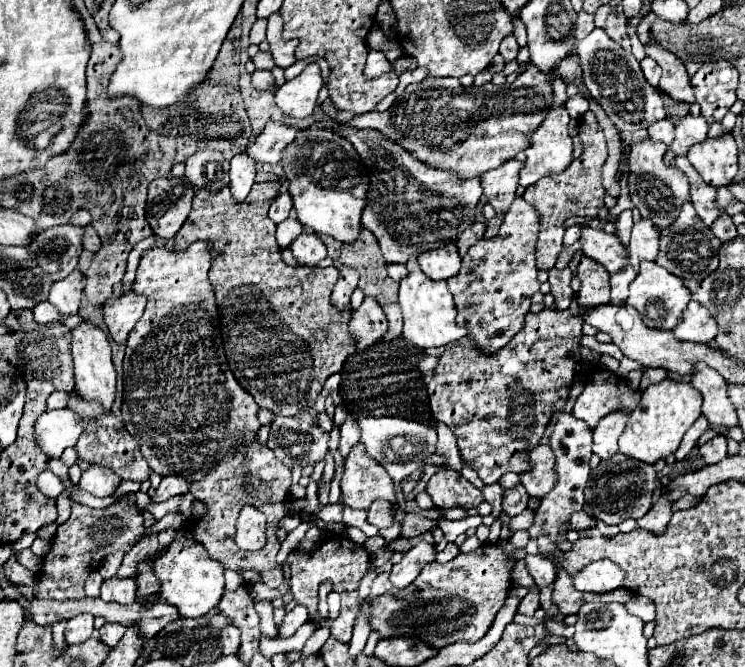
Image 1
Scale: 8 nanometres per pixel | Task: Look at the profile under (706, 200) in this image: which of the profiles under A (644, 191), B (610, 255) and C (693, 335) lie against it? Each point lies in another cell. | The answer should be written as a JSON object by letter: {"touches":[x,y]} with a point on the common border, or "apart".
{"A":{"touches":[686,177]},"B":"apart","C":"apart"}

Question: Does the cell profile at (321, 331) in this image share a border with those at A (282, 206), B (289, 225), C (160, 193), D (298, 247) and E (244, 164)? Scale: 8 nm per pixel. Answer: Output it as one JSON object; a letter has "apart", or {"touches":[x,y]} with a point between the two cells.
{"A":{"touches":[268,214]},"B":{"touches":[275,238]},"C":{"touches":[188,215]},"D":{"touches":[307,266]},"E":{"touches":[242,200]}}

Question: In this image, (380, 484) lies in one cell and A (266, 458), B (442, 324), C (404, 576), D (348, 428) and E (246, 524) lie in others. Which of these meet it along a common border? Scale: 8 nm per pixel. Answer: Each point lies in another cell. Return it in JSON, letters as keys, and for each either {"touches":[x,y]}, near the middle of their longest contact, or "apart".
{"A":"apart","B":"apart","C":"apart","D":{"touches":[350,449]},"E":"apart"}

